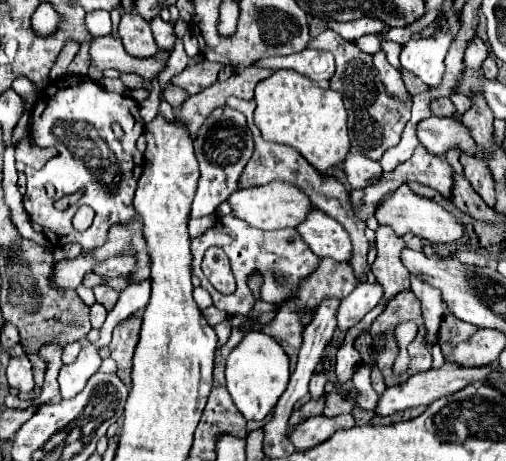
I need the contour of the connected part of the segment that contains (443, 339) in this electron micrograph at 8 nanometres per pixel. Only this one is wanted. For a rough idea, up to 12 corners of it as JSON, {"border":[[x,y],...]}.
{"border":[[446,314],[438,330],[442,354],[470,340],[478,326]]}

